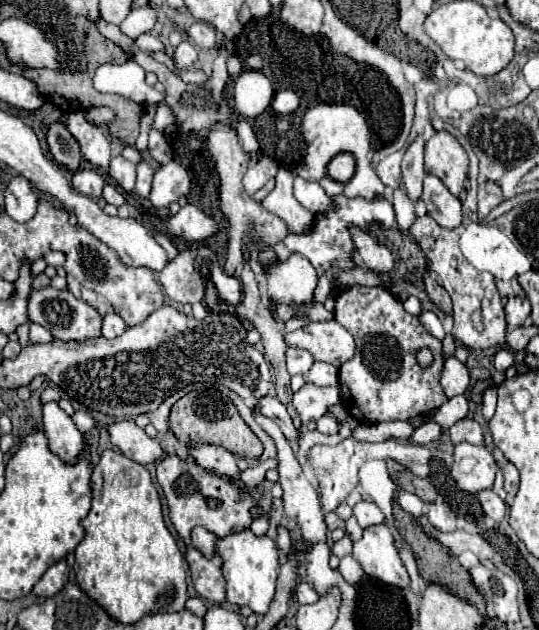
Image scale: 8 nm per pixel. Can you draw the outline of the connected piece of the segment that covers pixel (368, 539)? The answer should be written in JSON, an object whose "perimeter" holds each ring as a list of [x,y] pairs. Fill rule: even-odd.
{"perimeter":[[[372,526],[364,530],[362,540],[354,544],[352,556],[360,562],[362,570],[384,584],[406,588],[410,584],[408,572],[402,566],[394,548],[392,530],[386,526]]]}

